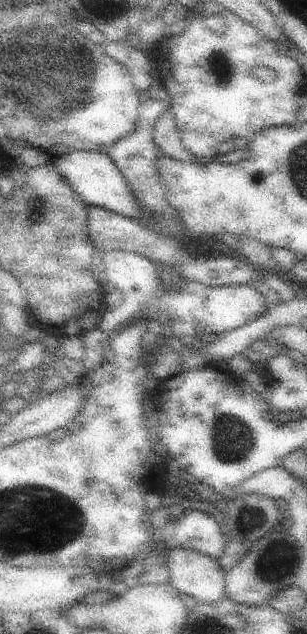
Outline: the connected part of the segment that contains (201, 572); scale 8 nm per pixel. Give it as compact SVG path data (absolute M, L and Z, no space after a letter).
M193 548L165 552L170 583L178 592L213 605L226 596L226 573L216 559Z

